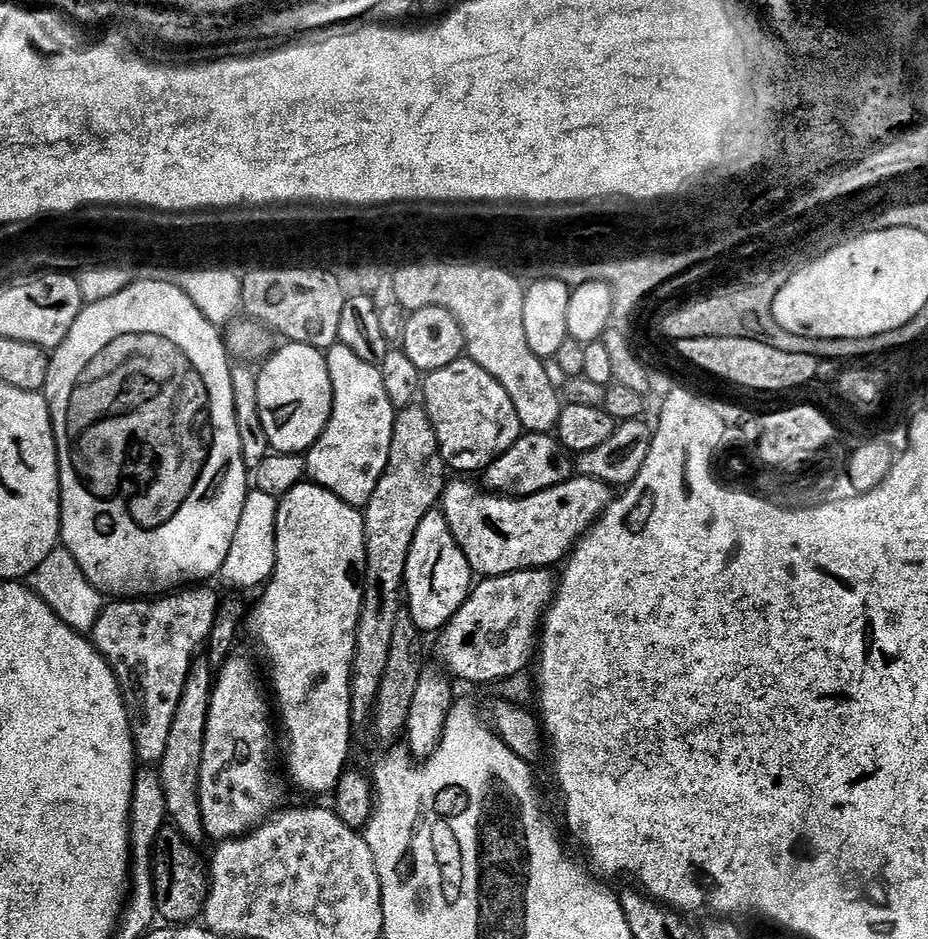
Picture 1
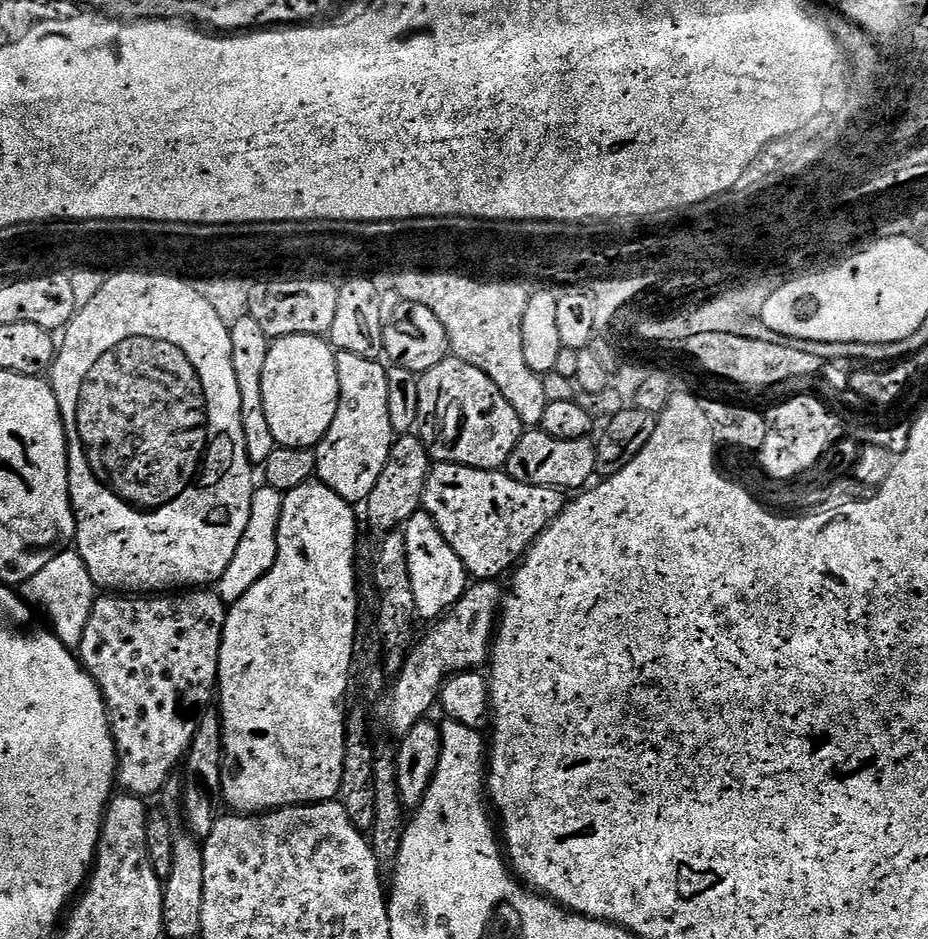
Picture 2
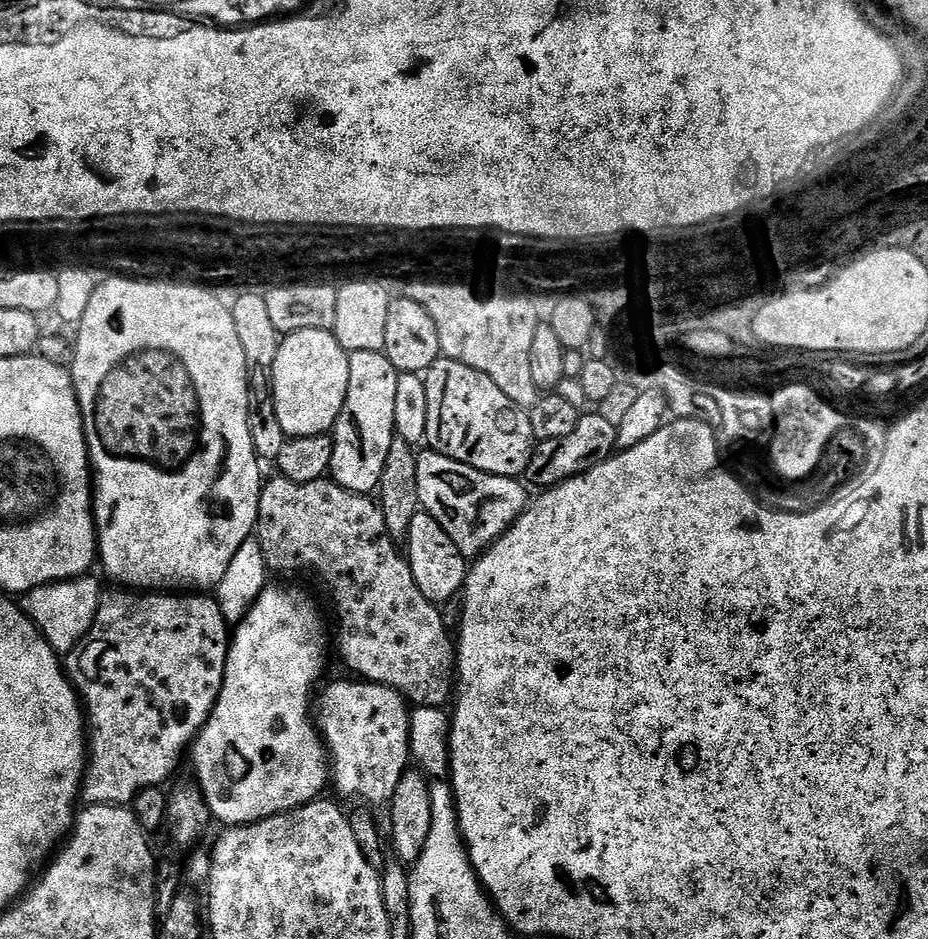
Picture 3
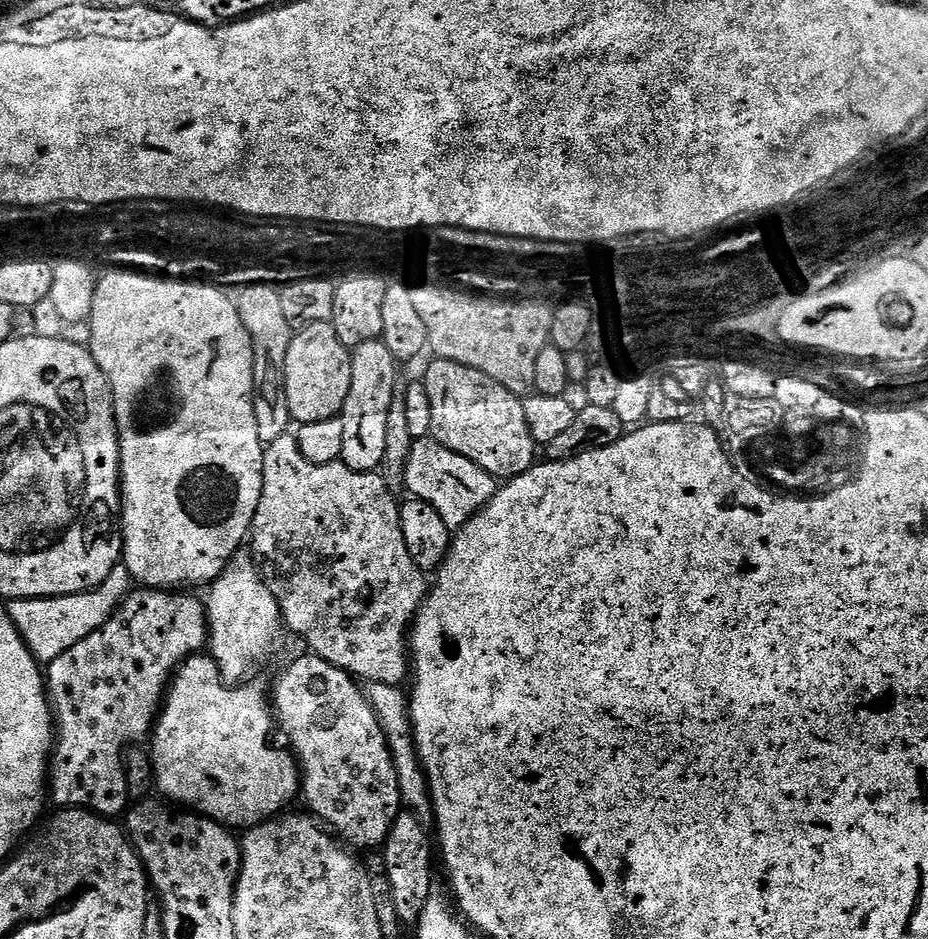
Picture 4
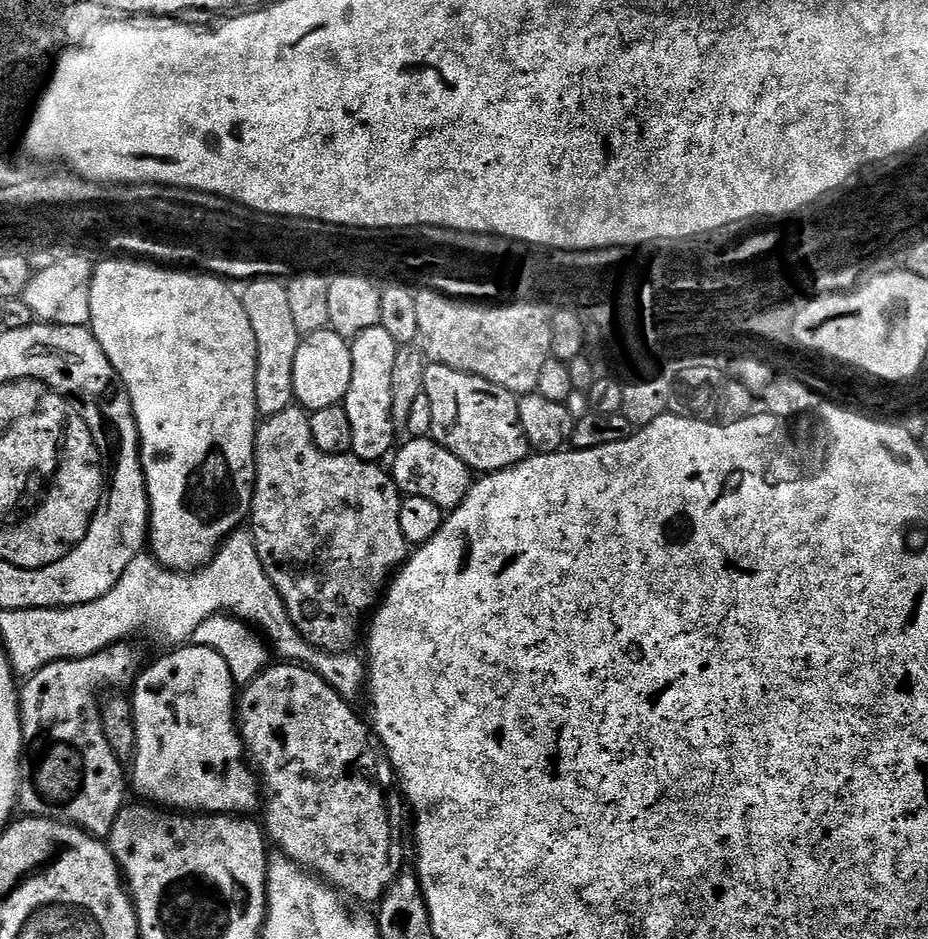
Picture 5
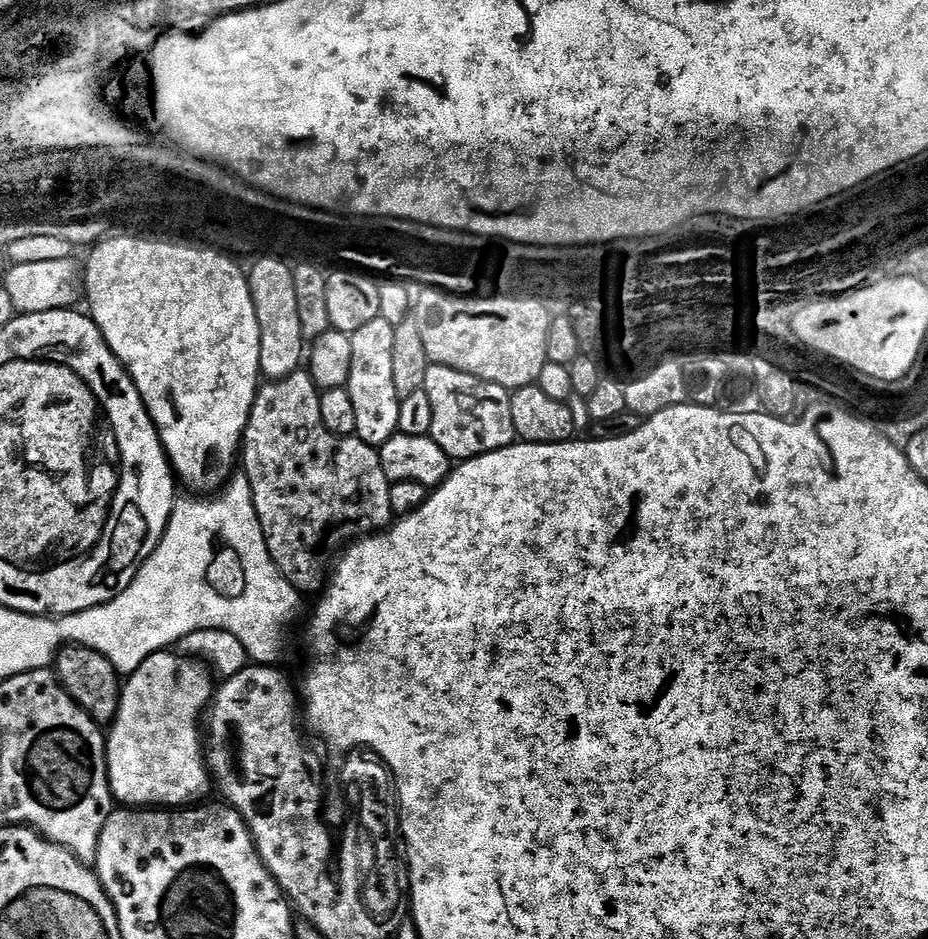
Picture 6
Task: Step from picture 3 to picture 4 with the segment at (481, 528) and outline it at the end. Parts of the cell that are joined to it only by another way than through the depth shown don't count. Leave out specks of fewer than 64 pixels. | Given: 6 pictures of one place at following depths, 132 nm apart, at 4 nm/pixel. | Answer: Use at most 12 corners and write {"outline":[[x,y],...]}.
{"outline":[[413,440],[403,487],[449,530],[498,491],[470,458]]}

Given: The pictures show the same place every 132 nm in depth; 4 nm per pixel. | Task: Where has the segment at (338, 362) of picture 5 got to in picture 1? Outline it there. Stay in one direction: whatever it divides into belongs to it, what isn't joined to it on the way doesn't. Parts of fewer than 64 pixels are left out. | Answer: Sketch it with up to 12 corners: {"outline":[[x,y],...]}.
{"outline":[[291,342],[259,369],[272,452],[304,454],[332,413],[328,357]]}

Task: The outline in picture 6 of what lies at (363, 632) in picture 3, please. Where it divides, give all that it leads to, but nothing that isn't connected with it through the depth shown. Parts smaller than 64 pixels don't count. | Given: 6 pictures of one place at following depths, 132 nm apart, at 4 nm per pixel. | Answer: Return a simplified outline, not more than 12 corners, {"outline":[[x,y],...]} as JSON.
{"outline":[[306,370],[242,441],[270,558],[304,594],[394,520],[379,451],[330,434]]}

